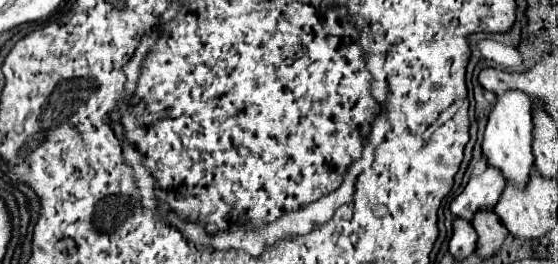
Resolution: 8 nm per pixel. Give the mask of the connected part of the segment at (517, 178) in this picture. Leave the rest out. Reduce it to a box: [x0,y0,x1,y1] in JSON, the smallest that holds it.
[483,91,533,185]

